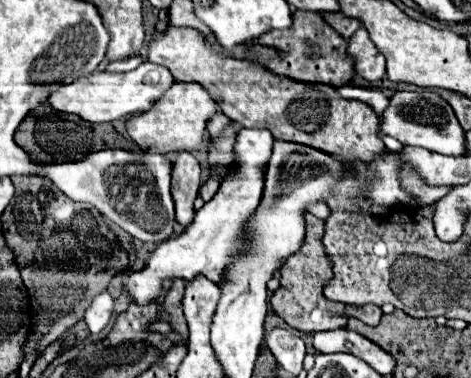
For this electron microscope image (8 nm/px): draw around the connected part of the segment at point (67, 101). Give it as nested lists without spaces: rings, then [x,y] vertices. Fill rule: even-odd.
[[[143,62],[131,72],[125,74],[113,74],[113,72],[93,72],[89,76],[77,78],[67,86],[61,86],[59,90],[53,90],[47,98],[49,106],[57,112],[65,114],[77,114],[87,122],[99,124],[99,122],[113,122],[119,118],[129,118],[133,114],[141,114],[147,108],[151,108],[159,96],[173,84],[173,76],[169,70],[153,64]]]

